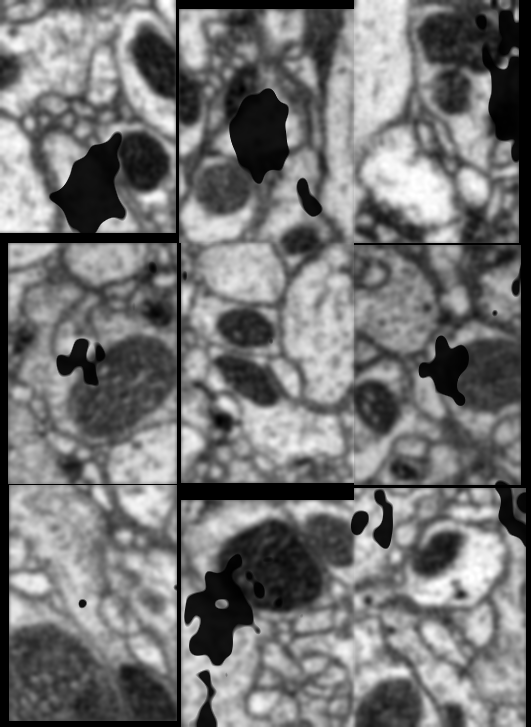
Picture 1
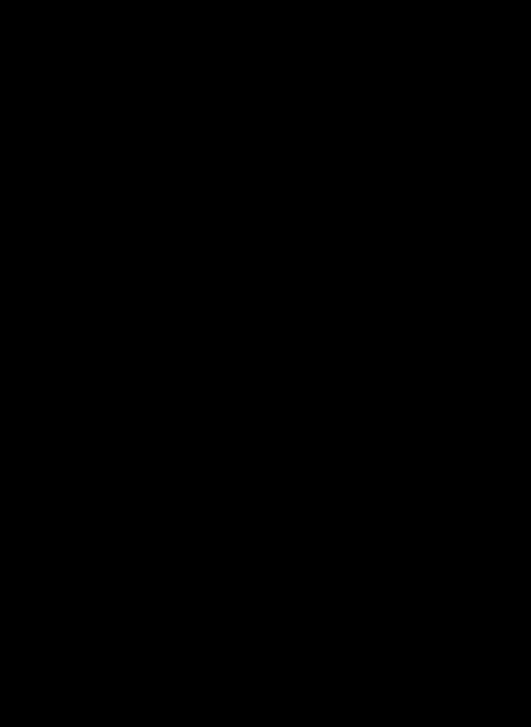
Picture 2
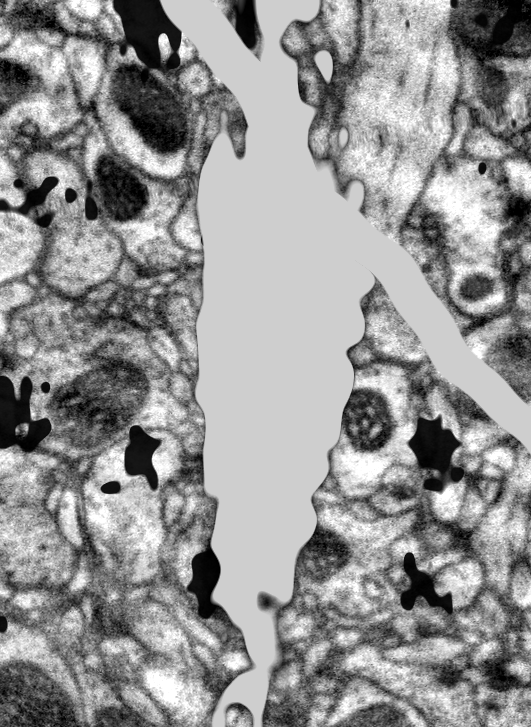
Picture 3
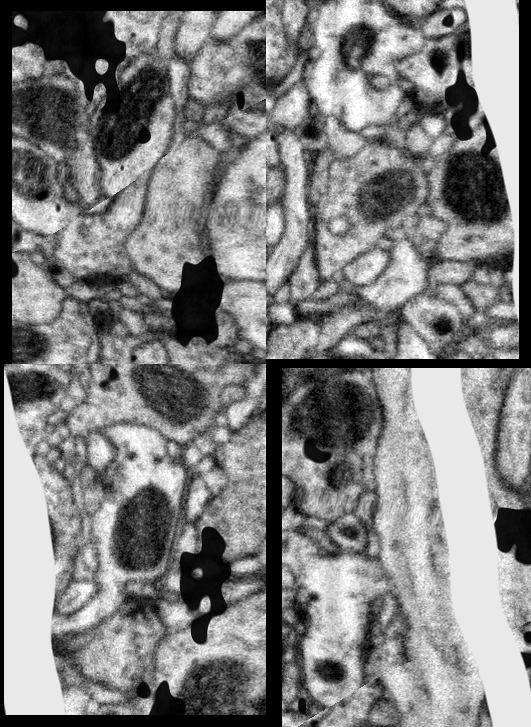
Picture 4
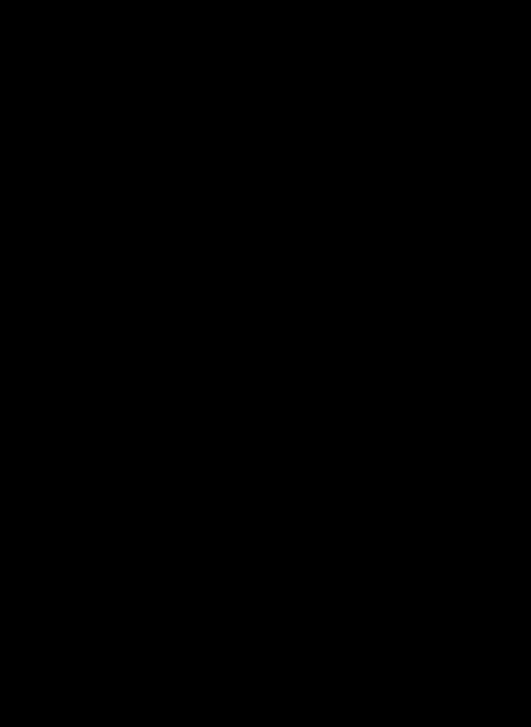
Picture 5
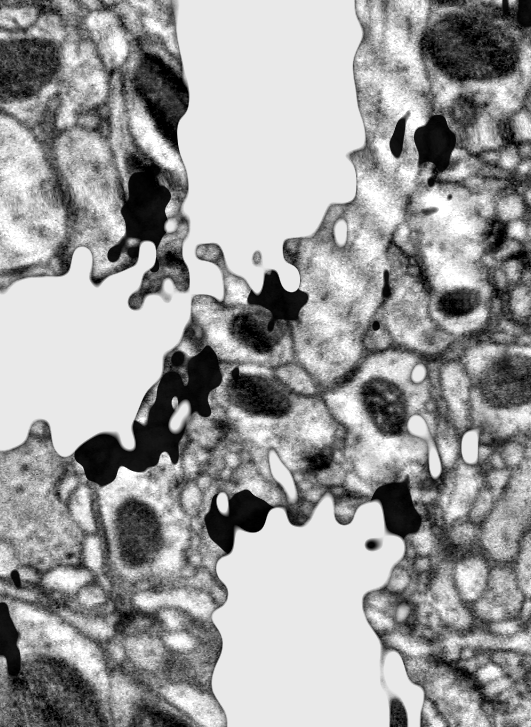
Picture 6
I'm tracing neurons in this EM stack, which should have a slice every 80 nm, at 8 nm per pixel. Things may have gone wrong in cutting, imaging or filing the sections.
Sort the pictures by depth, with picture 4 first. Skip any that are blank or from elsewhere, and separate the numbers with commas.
4, 6, 3, 1

